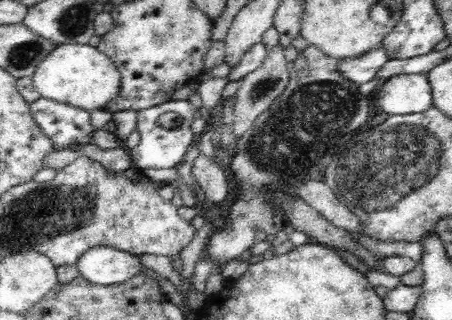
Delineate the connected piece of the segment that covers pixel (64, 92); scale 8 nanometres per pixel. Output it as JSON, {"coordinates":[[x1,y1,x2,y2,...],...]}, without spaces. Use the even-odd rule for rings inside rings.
{"coordinates":[[69,42,59,44,39,62,32,75,39,96,65,105,87,110,106,110,109,102,120,93,121,72,114,61,98,47]]}

